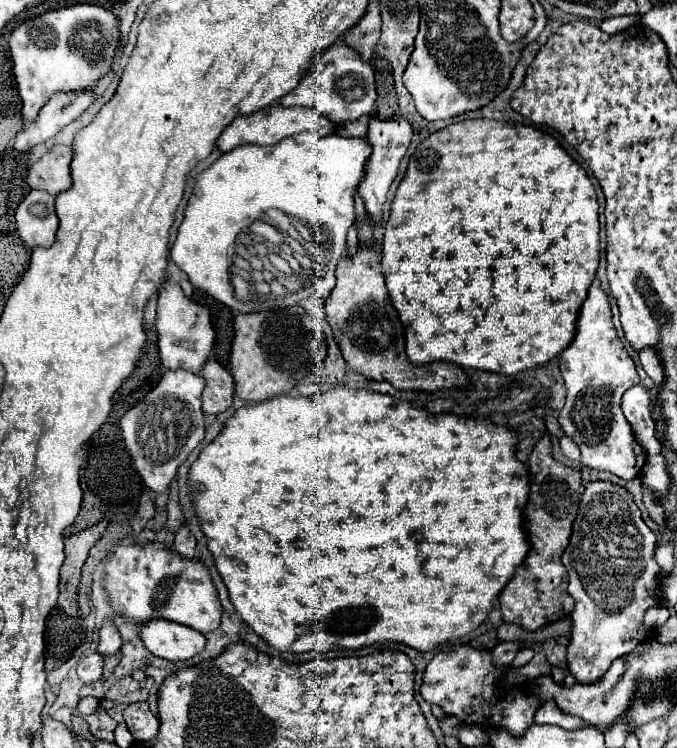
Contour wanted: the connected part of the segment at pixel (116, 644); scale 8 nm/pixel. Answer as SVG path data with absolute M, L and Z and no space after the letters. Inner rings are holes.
M111 620L105 622L99 636L101 636L101 642L99 642L97 652L101 656L115 656L119 652L119 648L121 648L121 638L119 638L119 632L117 632L117 628L115 628L115 624Z

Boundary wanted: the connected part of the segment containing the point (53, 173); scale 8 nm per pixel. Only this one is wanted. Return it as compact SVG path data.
M53 146L39 162L27 168L27 184L37 190L45 190L51 196L67 190L71 186L69 162L73 156L71 146Z

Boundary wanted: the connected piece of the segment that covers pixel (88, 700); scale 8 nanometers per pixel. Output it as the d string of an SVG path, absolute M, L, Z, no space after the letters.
M85 696L85 698L81 698L79 704L77 704L77 712L79 712L81 716L93 714L93 712L97 710L97 704L99 704L97 698L93 698L93 696Z

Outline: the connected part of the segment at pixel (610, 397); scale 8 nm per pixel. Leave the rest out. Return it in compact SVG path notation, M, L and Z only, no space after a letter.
M597 278L581 306L577 334L559 358L559 368L567 386L567 402L559 412L559 424L565 436L579 444L581 464L619 474L621 478L637 476L645 464L645 450L637 444L631 424L623 416L621 398L631 386L639 384L639 376L631 356L615 332L609 300Z

